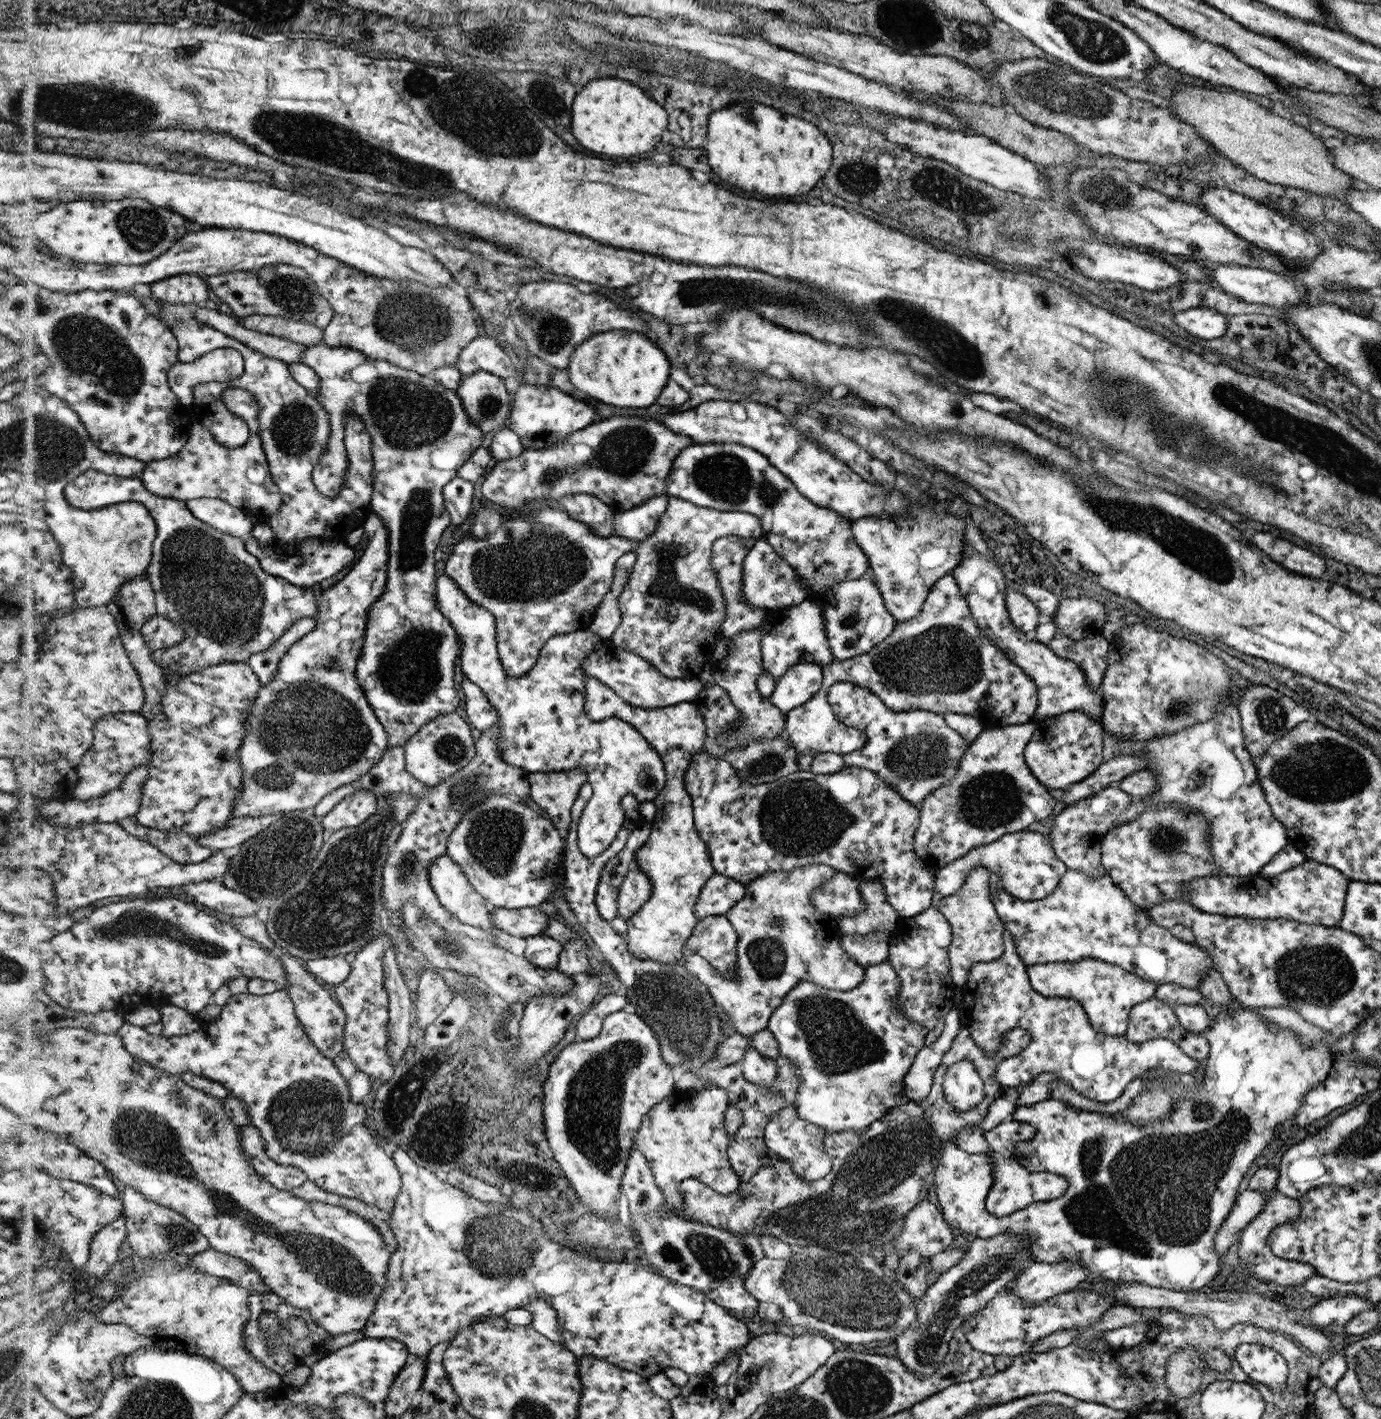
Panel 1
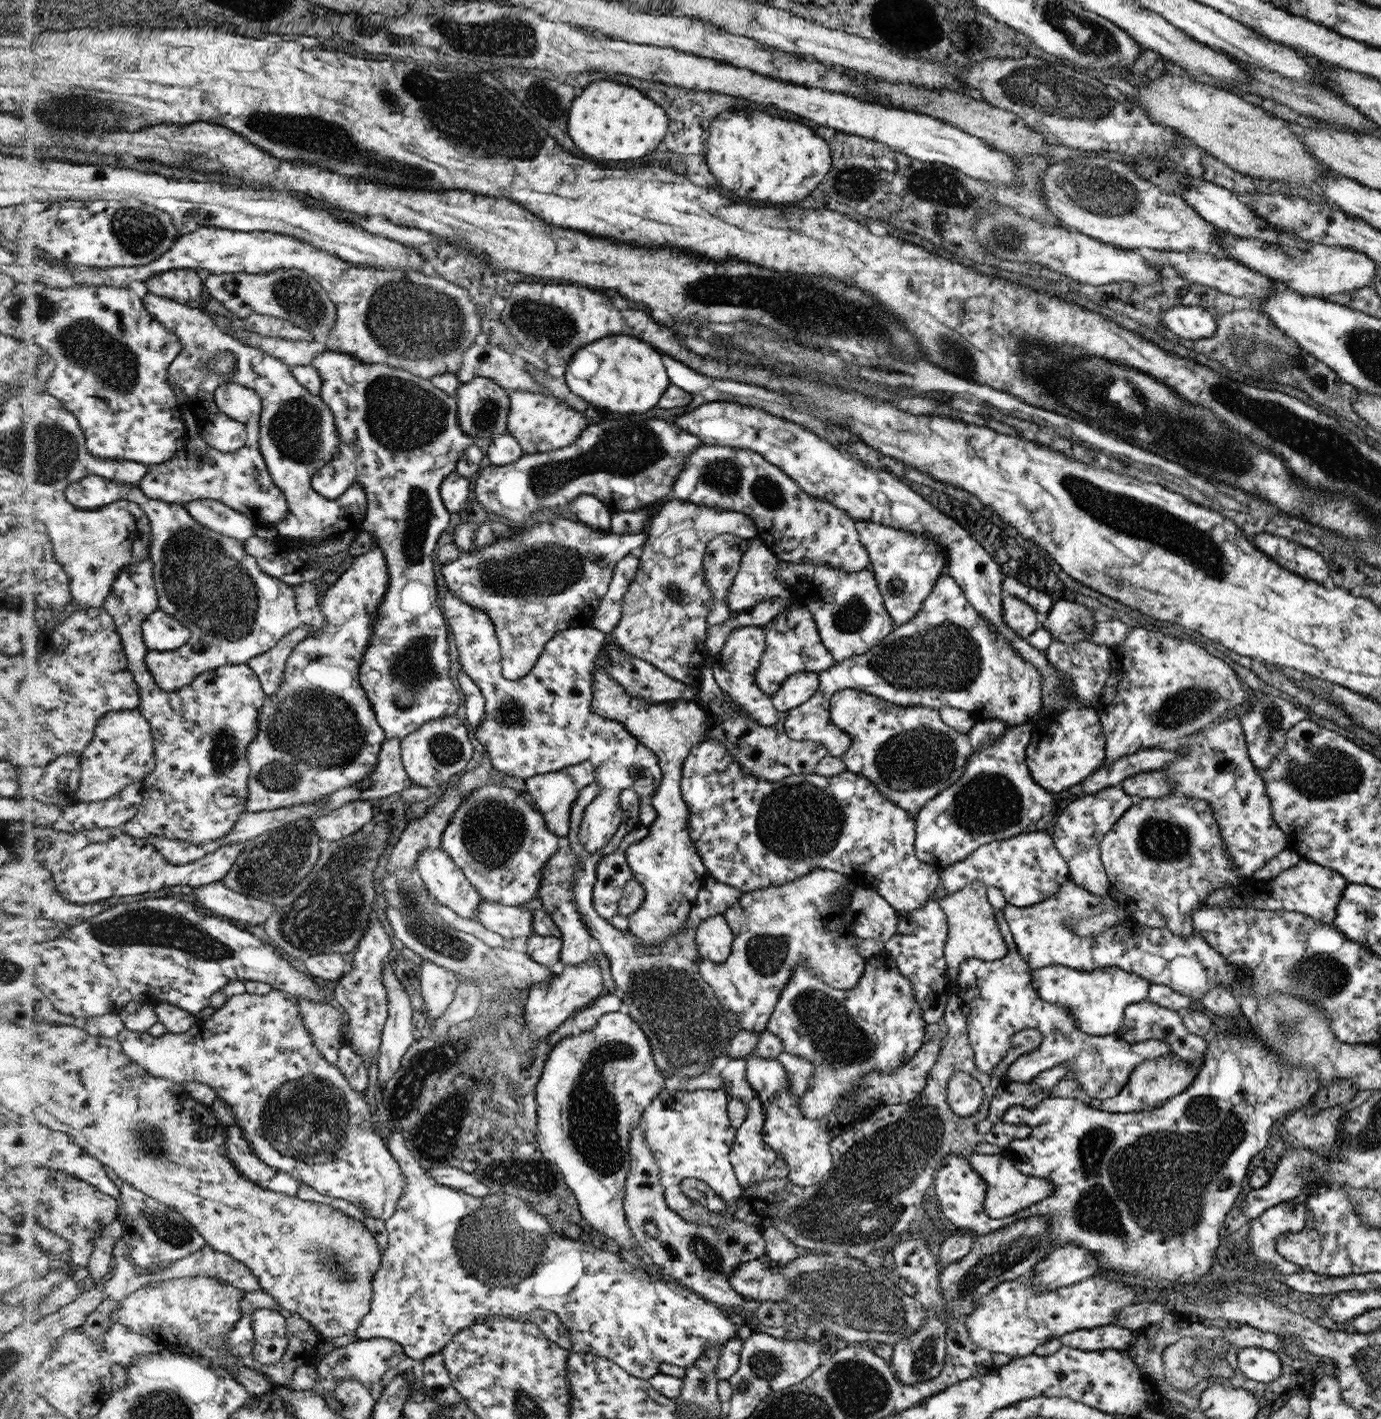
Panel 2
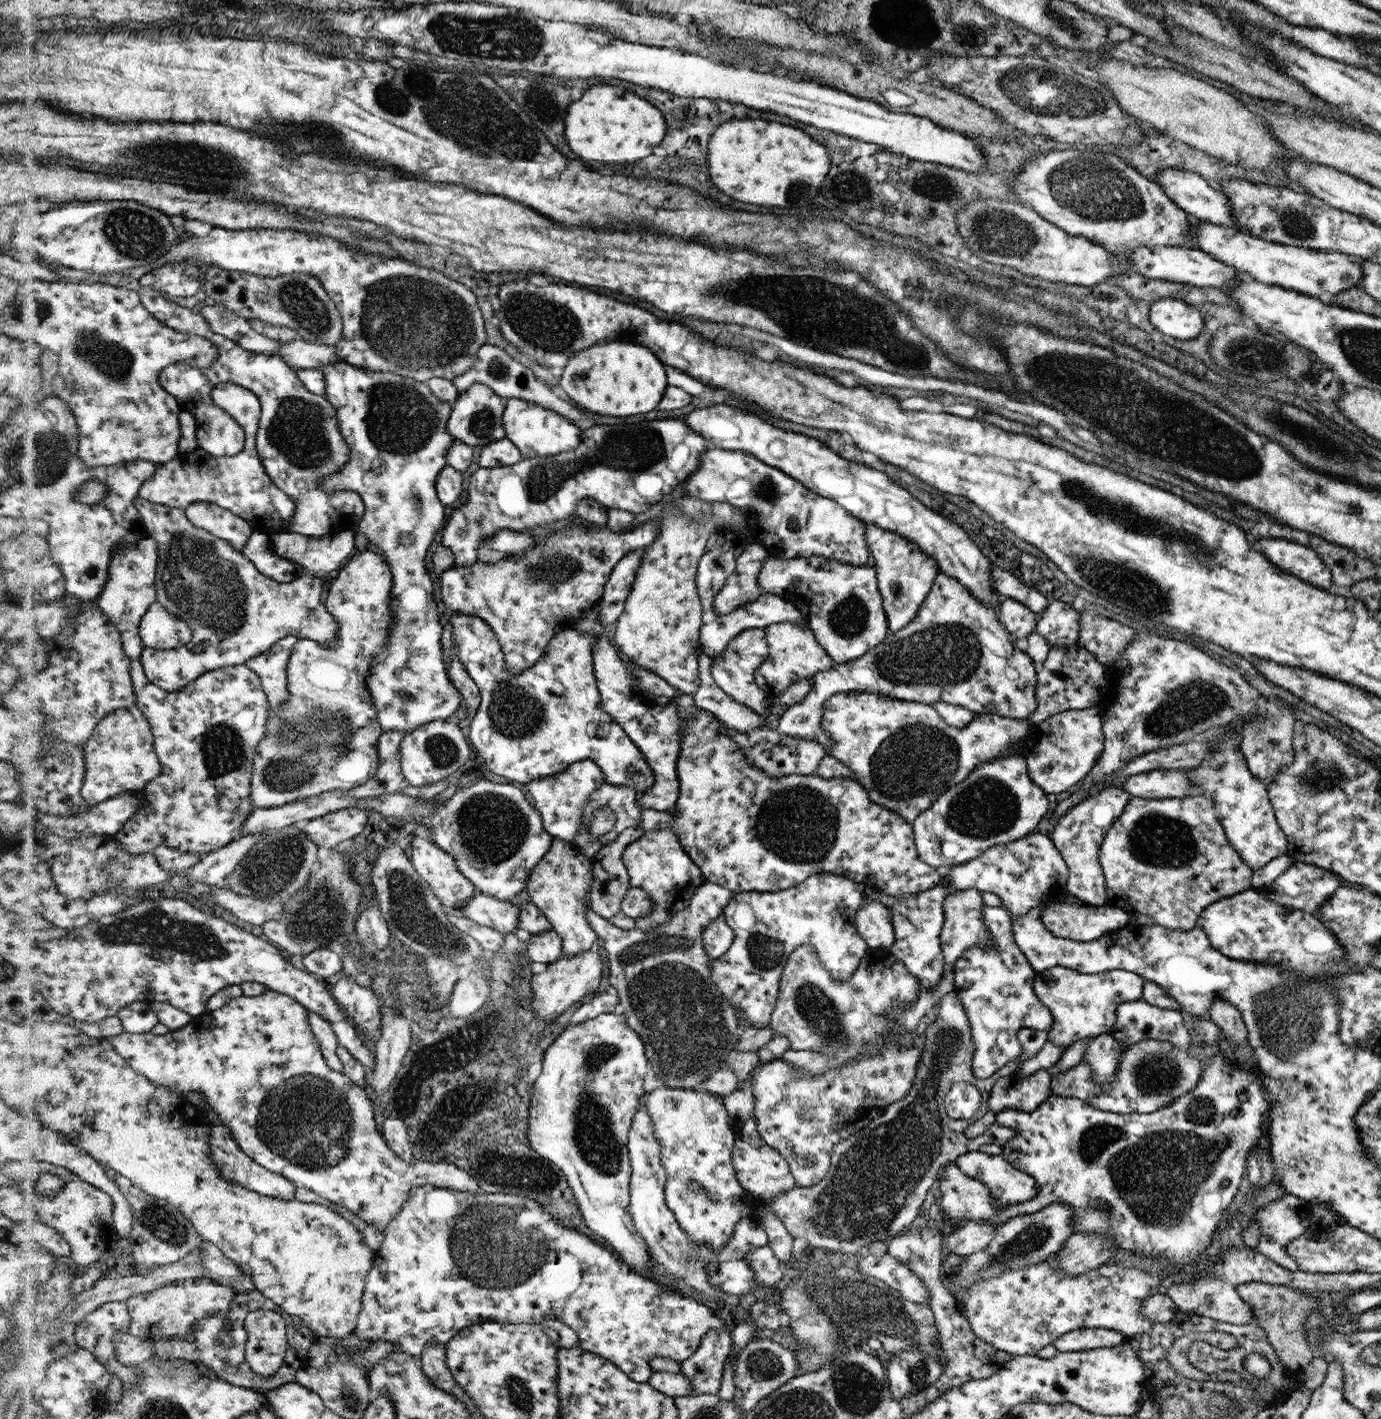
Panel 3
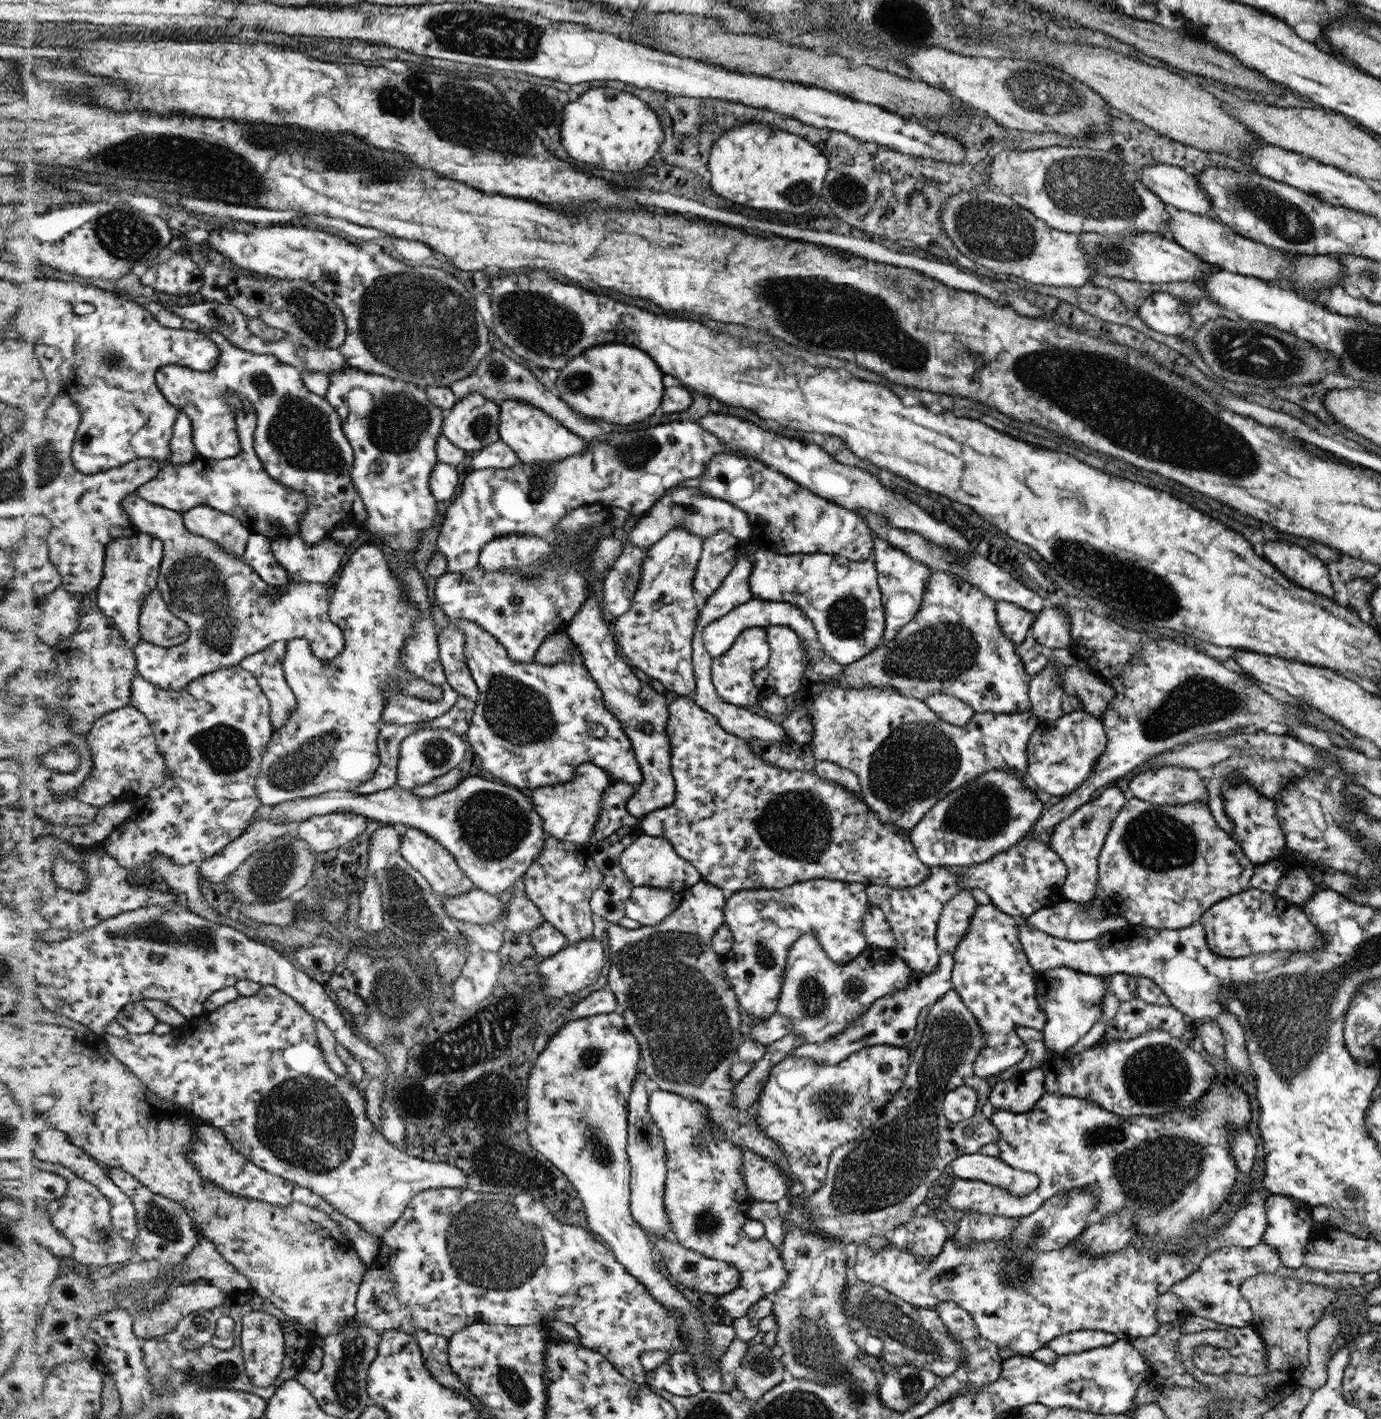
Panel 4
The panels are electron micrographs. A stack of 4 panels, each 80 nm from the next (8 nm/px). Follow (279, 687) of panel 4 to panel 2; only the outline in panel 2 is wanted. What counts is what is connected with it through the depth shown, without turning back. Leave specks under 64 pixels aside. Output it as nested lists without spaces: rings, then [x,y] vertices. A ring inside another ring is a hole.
[[[309,627],[293,629],[289,635],[282,636],[271,648],[271,651],[252,659],[248,666],[258,673],[266,696],[271,696],[278,690],[283,680],[283,665],[289,654],[294,651],[294,646],[311,633]]]

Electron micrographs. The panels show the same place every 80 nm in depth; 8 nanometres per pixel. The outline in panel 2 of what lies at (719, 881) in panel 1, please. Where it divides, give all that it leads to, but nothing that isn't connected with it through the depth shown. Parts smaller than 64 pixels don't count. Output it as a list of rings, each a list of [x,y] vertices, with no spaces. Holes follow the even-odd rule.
[[[595,781],[583,786],[569,812],[567,838],[569,848],[578,860],[574,882],[572,882],[573,900],[577,912],[583,926],[599,943],[600,952],[607,957],[611,980],[615,983],[617,990],[623,994],[621,1002],[627,1006],[627,1014],[645,1032],[659,1073],[665,1078],[674,1076],[679,1079],[679,1082],[681,1079],[700,1076],[711,1067],[711,1062],[715,1058],[726,1056],[728,1042],[733,1034],[727,1026],[725,1017],[727,1011],[721,1010],[721,1018],[719,1018],[719,1007],[722,1004],[710,985],[700,975],[698,960],[701,956],[695,940],[704,920],[722,915],[726,908],[740,899],[742,892],[708,877],[704,886],[697,891],[694,903],[685,919],[684,929],[657,946],[644,947],[629,931],[615,929],[609,925],[608,921],[600,917],[593,907],[592,886],[595,880],[595,863],[601,855],[611,852],[621,842],[626,832],[640,824],[638,811],[640,800],[632,788],[624,788],[617,795],[617,803],[623,811],[621,822],[611,838],[599,850],[589,852],[583,850],[579,844],[578,831],[585,807],[599,792],[600,788]]]

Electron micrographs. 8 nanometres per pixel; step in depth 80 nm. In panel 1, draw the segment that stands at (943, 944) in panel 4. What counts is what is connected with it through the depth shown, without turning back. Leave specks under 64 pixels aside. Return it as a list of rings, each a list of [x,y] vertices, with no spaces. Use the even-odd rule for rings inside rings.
[[[973,867],[963,881],[961,889],[954,895],[941,897],[936,904],[936,908],[946,917],[952,928],[948,955],[950,977],[954,987],[962,987],[965,984],[969,970],[975,964],[997,960],[1005,950],[1005,945],[1002,943],[1005,925],[994,908],[987,880],[989,880],[987,869]]]

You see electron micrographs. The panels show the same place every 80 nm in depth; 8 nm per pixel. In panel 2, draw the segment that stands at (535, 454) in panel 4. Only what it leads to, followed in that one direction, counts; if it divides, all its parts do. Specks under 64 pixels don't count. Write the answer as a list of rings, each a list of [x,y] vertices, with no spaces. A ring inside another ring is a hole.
[[[514,391],[510,394],[510,412],[507,415],[507,433],[518,441],[522,454],[549,452],[570,446],[587,426],[581,413],[569,408],[552,394]]]

